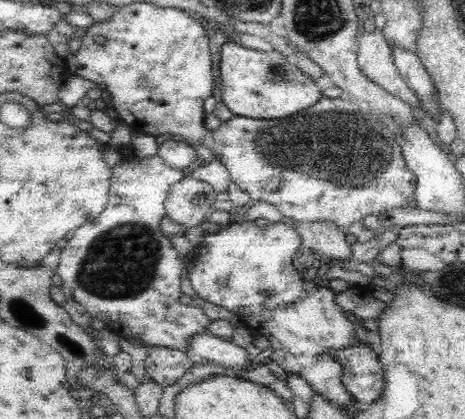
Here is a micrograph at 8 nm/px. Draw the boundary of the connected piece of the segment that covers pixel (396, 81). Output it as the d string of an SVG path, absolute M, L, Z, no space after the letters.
M383 30L364 32L359 40L357 60L359 70L370 78L370 81L374 81L384 91L400 98L409 106L421 108L420 100L398 73Z

